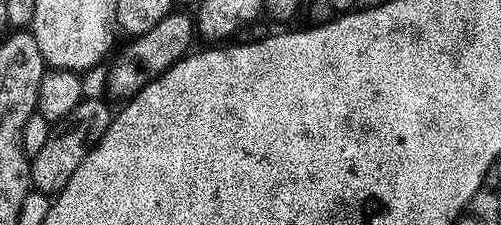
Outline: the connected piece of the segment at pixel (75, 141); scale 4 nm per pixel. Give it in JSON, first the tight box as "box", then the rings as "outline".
{"box":[30,97,113,196],"outline":[[[84,97],[83,101],[67,118],[58,123],[57,128],[52,129],[51,139],[30,159],[31,185],[43,194],[52,196],[60,194],[69,184],[73,172],[81,168],[81,160],[85,160],[87,151],[91,150],[105,136],[109,128],[113,110],[110,110],[99,98]]]}

